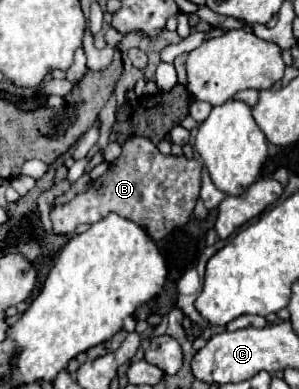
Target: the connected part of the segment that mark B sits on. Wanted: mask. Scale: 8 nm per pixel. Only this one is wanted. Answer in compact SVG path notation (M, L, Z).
M133 136L123 144L123 154L113 160L107 172L93 180L87 192L77 194L67 204L51 208L53 234L71 234L79 224L95 224L109 212L119 214L147 230L149 238L159 242L173 228L183 226L193 214L201 188L201 164L185 156L163 156L147 138Z

